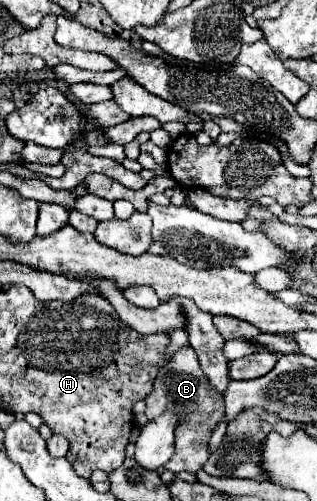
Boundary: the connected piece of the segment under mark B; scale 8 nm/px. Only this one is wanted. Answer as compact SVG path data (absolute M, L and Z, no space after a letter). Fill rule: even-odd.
M188 347L188 349L180 349L174 353L170 363L166 363L162 367L162 371L158 373L158 379L154 381L154 389L146 395L144 403L146 403L144 413L148 419L158 417L166 409L172 409L176 413L186 413L186 421L182 421L180 427L176 429L176 453L164 467L172 473L202 471L210 456L208 450L210 435L212 435L216 423L224 417L224 403L222 403L222 393L218 389L214 389L210 385L208 377L202 373L202 367L200 367L200 361L198 361L198 355L194 353L194 349Z

